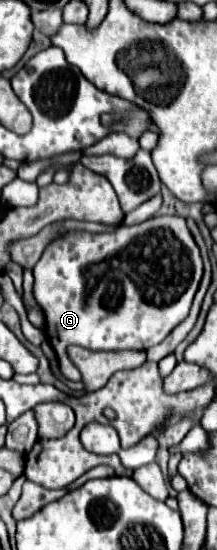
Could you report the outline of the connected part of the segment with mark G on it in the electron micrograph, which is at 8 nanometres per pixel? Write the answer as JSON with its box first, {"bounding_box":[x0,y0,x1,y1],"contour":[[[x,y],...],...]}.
{"bounding_box":[34,216,200,382],"contour":[[[154,216],[138,226],[120,224],[118,230],[106,234],[76,230],[52,240],[34,266],[34,298],[44,310],[46,338],[58,356],[60,372],[68,380],[80,382],[80,370],[70,362],[68,346],[114,352],[148,350],[160,344],[188,316],[200,278],[200,250],[180,216]]]}

